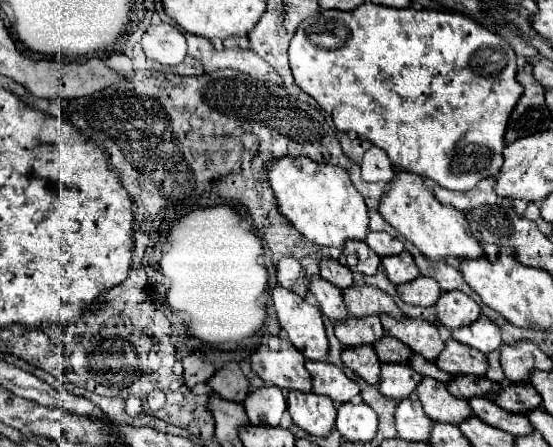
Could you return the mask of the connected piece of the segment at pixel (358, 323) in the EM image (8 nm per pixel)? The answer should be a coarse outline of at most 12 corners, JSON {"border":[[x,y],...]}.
{"border":[[377,315],[335,323],[341,345],[371,345],[385,335]]}

